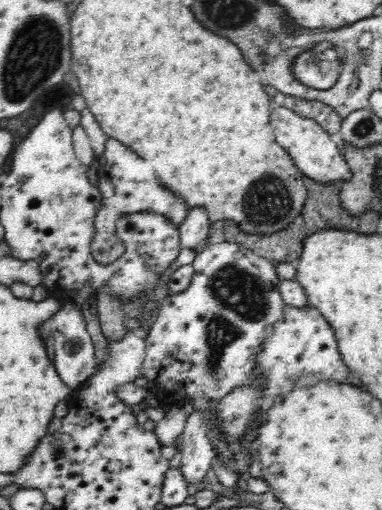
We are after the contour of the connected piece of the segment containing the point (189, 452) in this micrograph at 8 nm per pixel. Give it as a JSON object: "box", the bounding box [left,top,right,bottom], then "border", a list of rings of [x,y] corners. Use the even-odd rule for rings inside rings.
{"box":[180,410,217,484],"border":[[[194,410],[187,418],[182,432],[183,458],[180,467],[187,484],[199,484],[217,458],[212,441],[207,435],[207,425],[202,412]]]}

